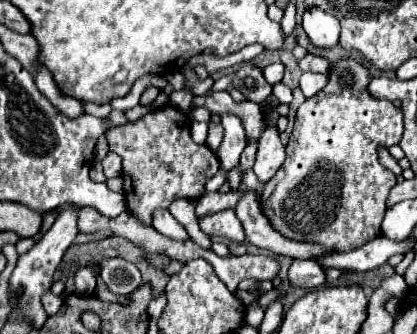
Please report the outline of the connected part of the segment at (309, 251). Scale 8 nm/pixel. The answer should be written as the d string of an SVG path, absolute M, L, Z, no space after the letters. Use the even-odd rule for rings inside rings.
M247 189L247 199L243 199L243 203L239 203L239 207L235 207L235 213L245 229L247 241L257 245L257 247L263 247L263 249L269 249L273 253L287 255L293 259L311 259L311 257L317 257L321 253L327 253L319 245L295 243L295 241L279 235L269 225L269 219L265 219L265 215L261 213L261 207L259 207L255 193L249 189Z

